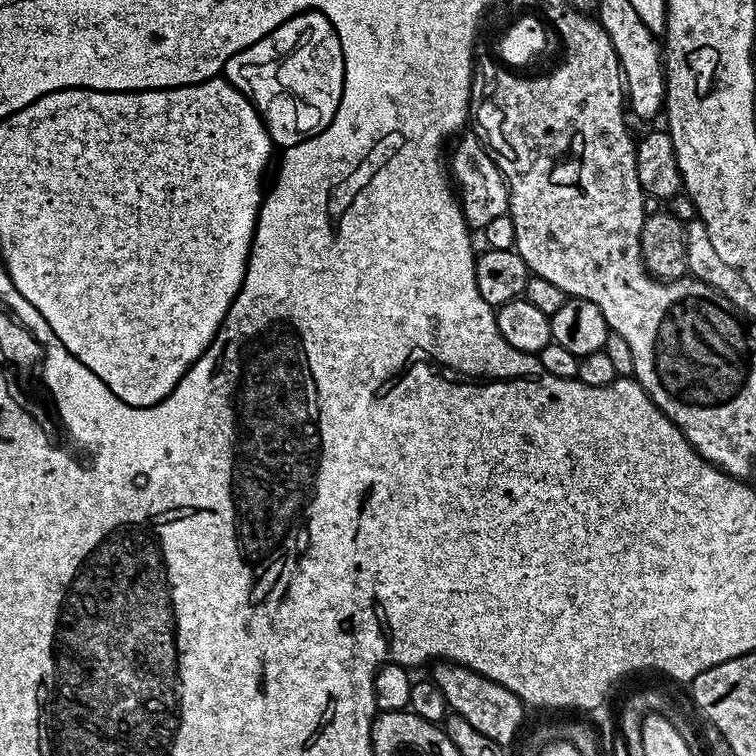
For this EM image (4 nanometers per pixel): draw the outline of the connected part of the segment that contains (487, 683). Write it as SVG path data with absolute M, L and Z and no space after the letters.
M436 662L431 668L430 679L438 686L438 690L442 690L442 694L446 694L449 709L455 715L466 718L466 722L470 722L474 730L482 730L486 738L498 742L501 746L508 746L524 720L524 701L519 700L510 690L506 690L506 686L480 676L461 664Z

